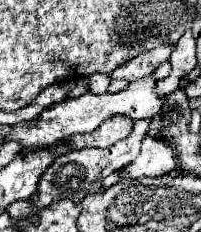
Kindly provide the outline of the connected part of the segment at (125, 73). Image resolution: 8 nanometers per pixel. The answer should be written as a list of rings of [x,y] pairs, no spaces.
[[[161,44],[141,56],[137,56],[135,60],[131,60],[129,64],[123,64],[121,68],[113,70],[111,72],[111,80],[127,80],[127,82],[133,82],[133,80],[141,80],[145,76],[149,76],[161,62],[165,62],[171,54],[173,46],[171,44]]]

